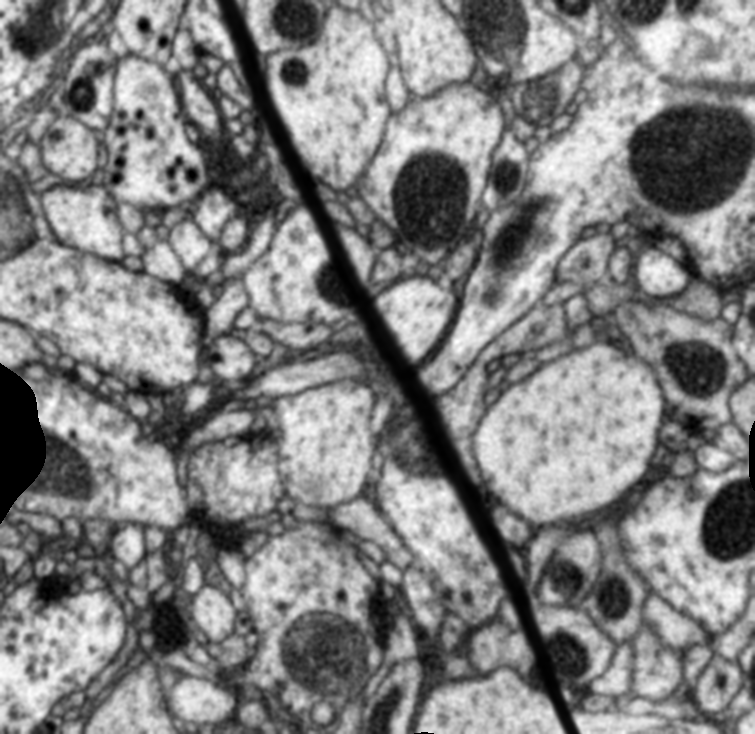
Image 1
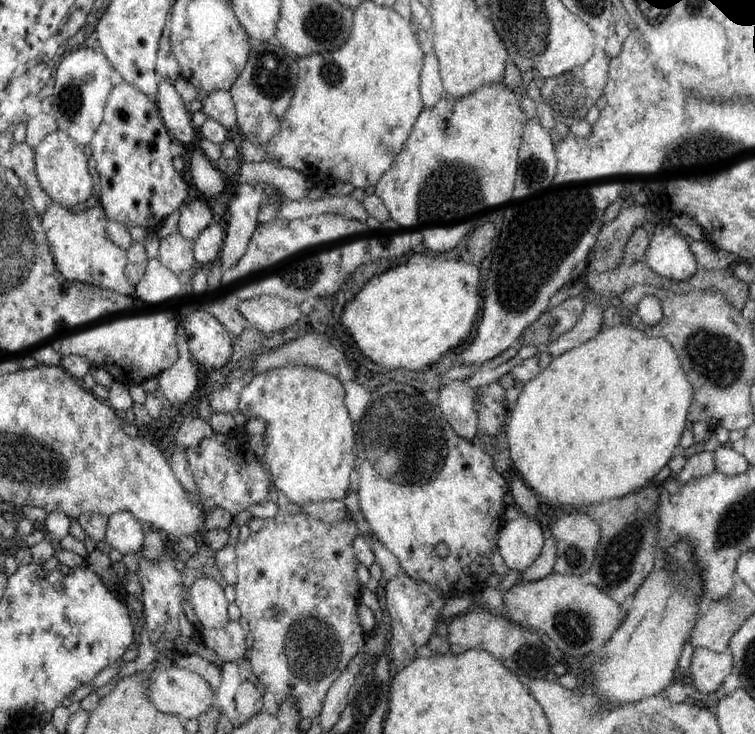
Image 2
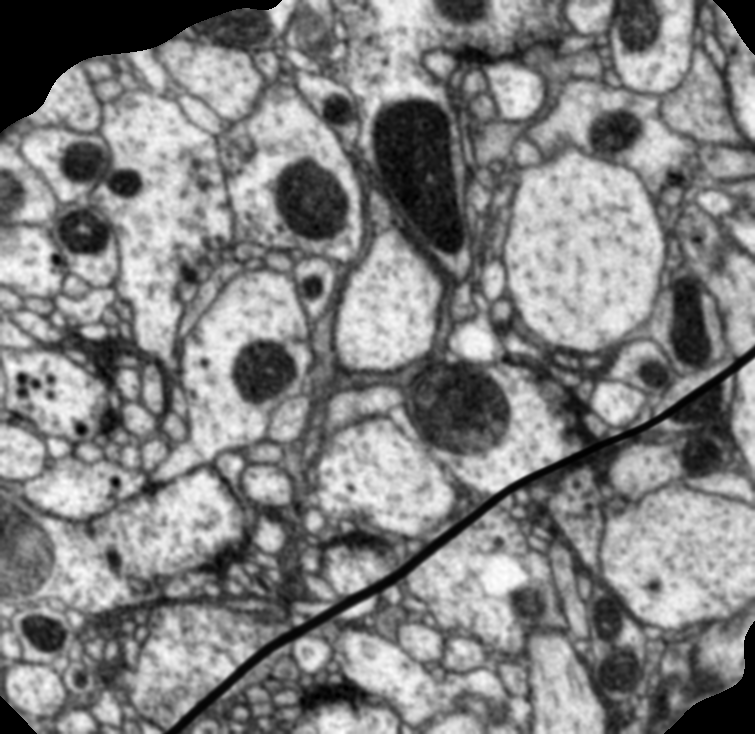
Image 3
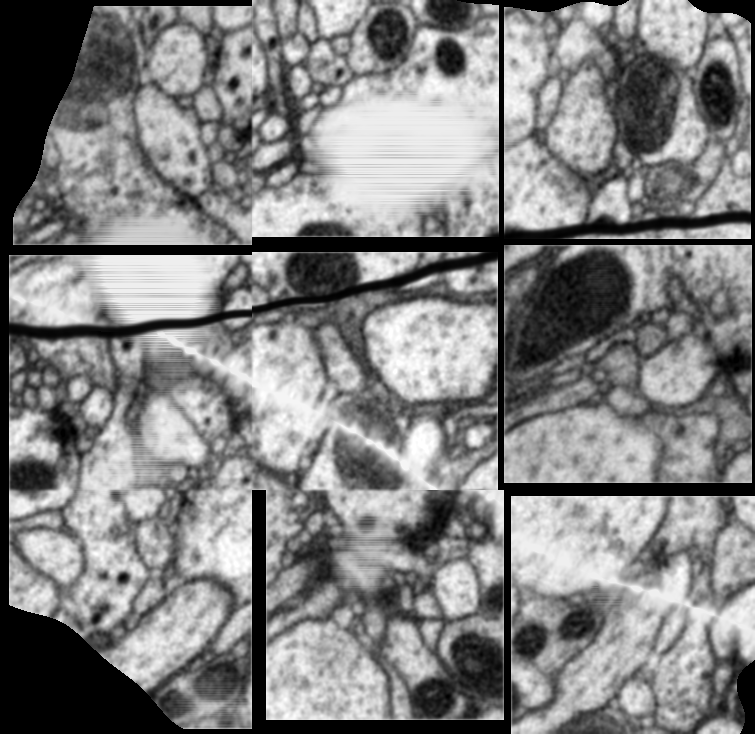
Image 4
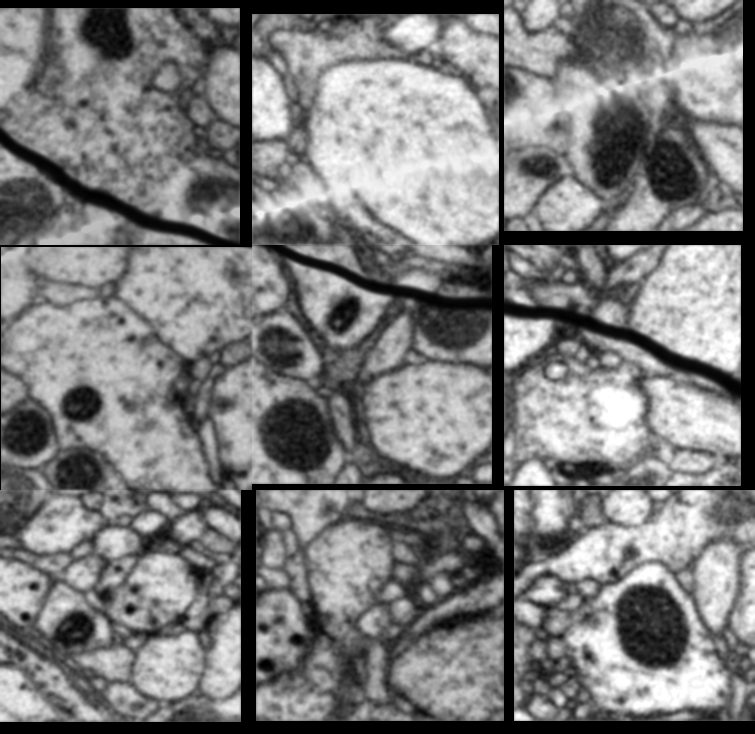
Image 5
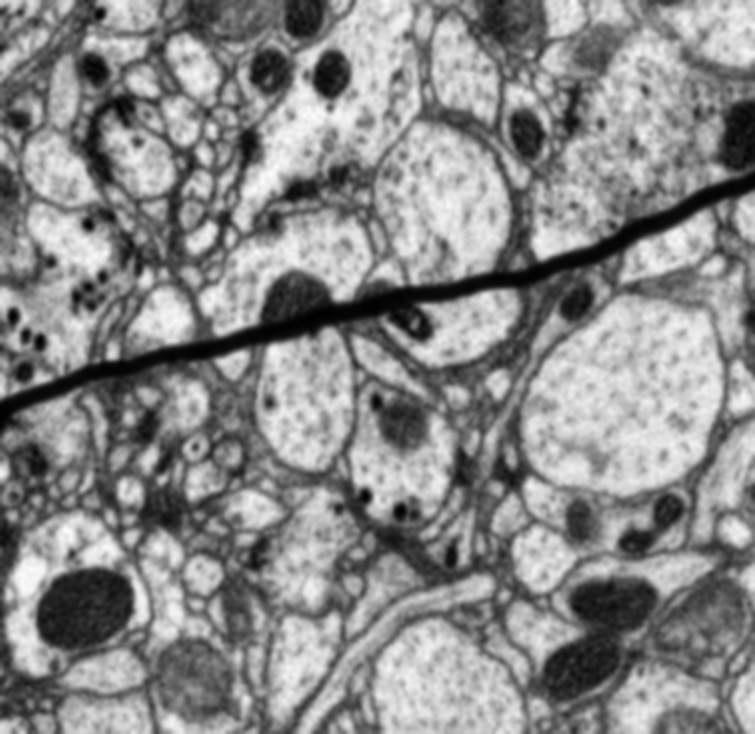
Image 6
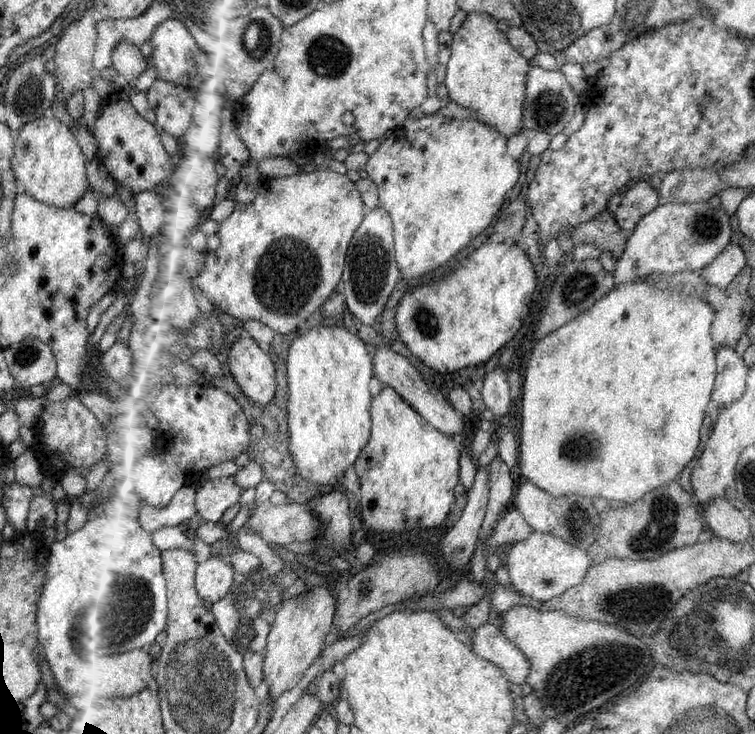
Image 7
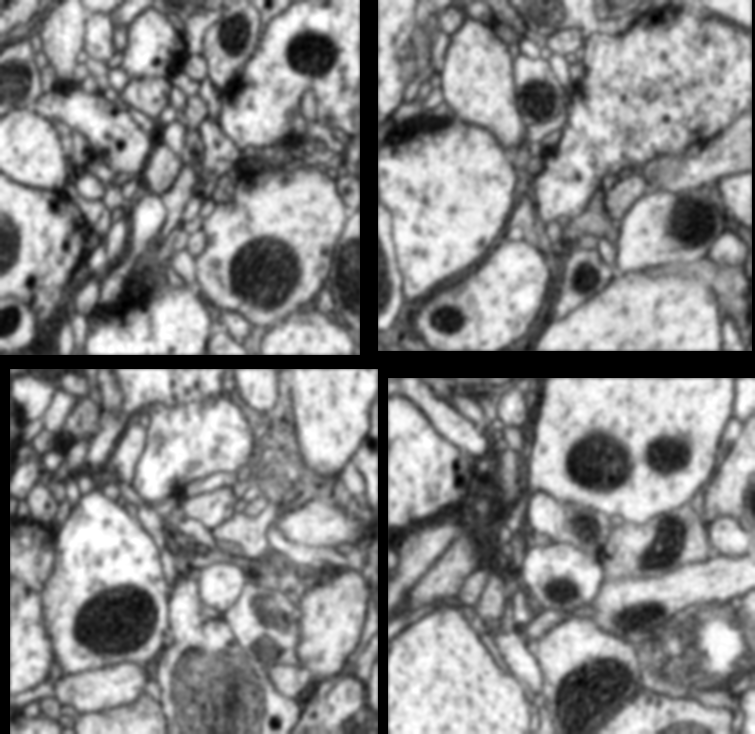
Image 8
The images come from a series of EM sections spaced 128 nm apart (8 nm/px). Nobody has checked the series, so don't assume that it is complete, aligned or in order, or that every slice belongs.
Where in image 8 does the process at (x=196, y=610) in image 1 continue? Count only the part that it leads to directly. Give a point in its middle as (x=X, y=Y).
(x=221, y=585)

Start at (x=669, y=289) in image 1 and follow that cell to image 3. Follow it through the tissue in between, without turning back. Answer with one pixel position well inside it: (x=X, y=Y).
(x=520, y=91)

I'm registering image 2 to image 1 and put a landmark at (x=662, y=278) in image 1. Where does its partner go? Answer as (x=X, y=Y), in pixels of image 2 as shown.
(x=682, y=267)

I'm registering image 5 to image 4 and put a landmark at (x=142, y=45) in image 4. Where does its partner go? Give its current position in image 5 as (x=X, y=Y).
(x=171, y=705)

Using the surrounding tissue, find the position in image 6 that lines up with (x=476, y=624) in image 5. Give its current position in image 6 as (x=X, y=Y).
(x=90, y=438)

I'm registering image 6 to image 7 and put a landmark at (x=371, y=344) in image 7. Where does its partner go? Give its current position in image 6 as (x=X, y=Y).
(x=361, y=331)

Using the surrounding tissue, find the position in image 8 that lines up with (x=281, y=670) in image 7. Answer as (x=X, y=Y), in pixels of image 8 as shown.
(x=309, y=680)

